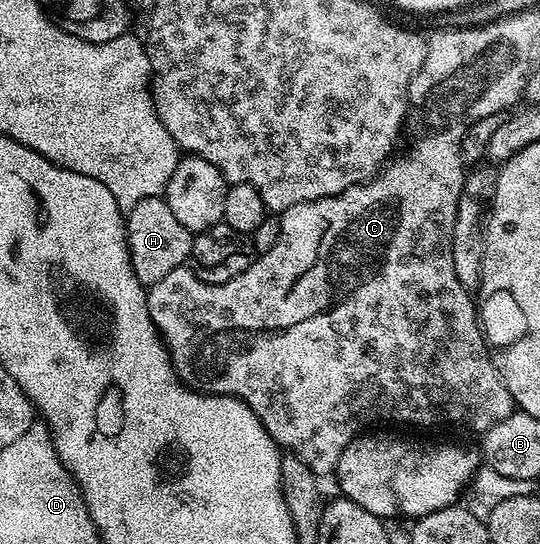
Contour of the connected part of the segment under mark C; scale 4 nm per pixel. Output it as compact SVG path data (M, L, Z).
M513 16L500 22L490 22L488 26L477 26L472 30L437 30L427 38L425 64L421 64L417 76L413 76L407 93L407 101L413 107L414 117L415 114L419 117L423 130L416 132L415 139L411 142L411 151L407 155L400 153L392 157L368 182L349 188L337 196L293 204L293 208L282 211L279 218L281 236L277 236L277 244L273 244L269 252L258 255L254 264L245 268L241 276L225 284L209 284L202 282L190 265L184 264L173 268L169 276L157 280L157 284L153 284L147 290L149 316L167 344L167 350L171 353L171 363L175 365L179 381L204 394L228 394L240 398L249 408L253 408L275 445L297 455L317 476L334 475L339 468L341 452L345 452L345 448L354 438L374 427L371 426L374 422L408 422L411 426L456 426L459 430L482 432L505 420L505 416L509 416L516 409L509 388L505 388L503 377L499 375L499 370L491 358L491 351L479 321L476 299L472 291L466 290L461 280L457 280L451 247L453 224L457 220L457 204L465 177L465 163L461 156L463 137L470 126L477 124L477 120L482 120L484 116L504 113L500 106L477 104L479 100L475 98L483 90L485 64L489 56L497 52L497 46L505 46L505 42L513 38L515 26L510 20L513 20Z

